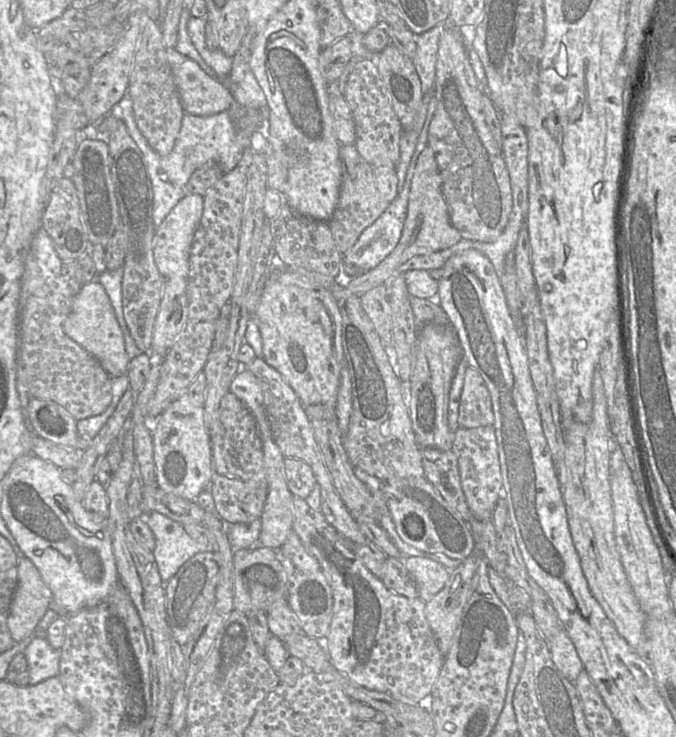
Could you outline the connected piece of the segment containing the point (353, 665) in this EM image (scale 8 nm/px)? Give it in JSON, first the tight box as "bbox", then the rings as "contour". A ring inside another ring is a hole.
{"bbox":[293,497,443,704],"contour":[[[293,497],[293,530],[306,550],[319,562],[327,577],[334,598],[330,629],[322,641],[330,664],[354,683],[367,689],[391,694],[393,697],[414,704],[426,704],[443,667],[441,654],[434,634],[425,616],[425,603],[398,595],[385,587],[373,575],[356,553],[356,544],[346,542],[343,535],[332,526],[321,510],[311,508],[305,499]]]}

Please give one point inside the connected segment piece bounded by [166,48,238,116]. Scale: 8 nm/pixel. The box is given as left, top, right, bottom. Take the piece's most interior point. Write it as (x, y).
(202, 95)

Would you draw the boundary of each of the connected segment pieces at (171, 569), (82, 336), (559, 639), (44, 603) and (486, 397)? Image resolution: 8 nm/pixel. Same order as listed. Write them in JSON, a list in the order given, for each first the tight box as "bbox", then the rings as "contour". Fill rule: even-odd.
[{"bbox":[145,512,210,582],"contour":[[[159,512],[145,514],[145,522],[154,535],[152,553],[164,582],[192,556],[201,551],[210,551],[210,544],[198,543],[186,533],[181,523]]]},{"bbox":[63,280,129,378],"contour":[[[98,280],[82,284],[70,314],[63,323],[65,334],[94,356],[111,378],[127,374],[129,359],[125,340],[109,296]]]},{"bbox":[549,628,584,682],"contour":[[[561,628],[549,642],[556,667],[568,680],[574,682],[584,666],[569,635]]]},{"bbox":[7,557,52,643],"contour":[[[26,557],[18,559],[17,587],[14,592],[7,626],[15,643],[29,638],[52,602],[52,592],[32,563]]]},{"bbox":[459,366,494,427],"contour":[[[467,366],[459,402],[459,427],[485,427],[493,425],[493,422],[494,414],[489,390],[479,372]]]}]

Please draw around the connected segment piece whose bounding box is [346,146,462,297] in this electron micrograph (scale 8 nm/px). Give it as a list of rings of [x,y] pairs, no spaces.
[[[427,146],[417,159],[411,182],[407,217],[397,246],[375,268],[352,278],[346,288],[360,297],[366,291],[387,283],[397,274],[397,269],[410,258],[449,248],[458,243],[461,238],[460,232],[450,219],[449,207],[442,193],[442,176],[434,151]]]

